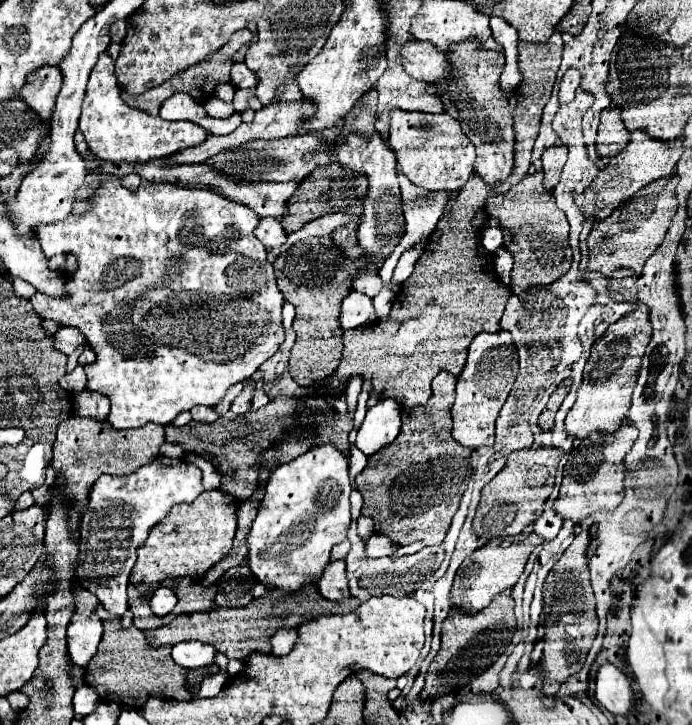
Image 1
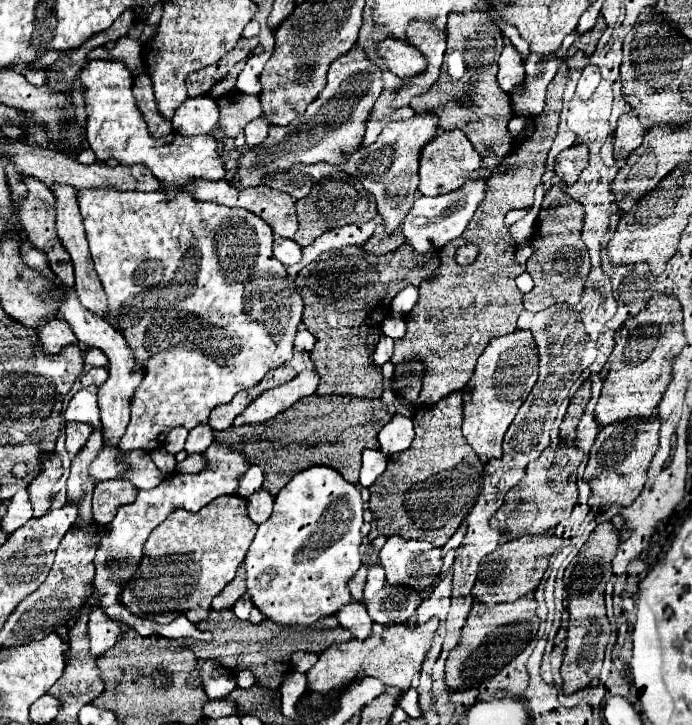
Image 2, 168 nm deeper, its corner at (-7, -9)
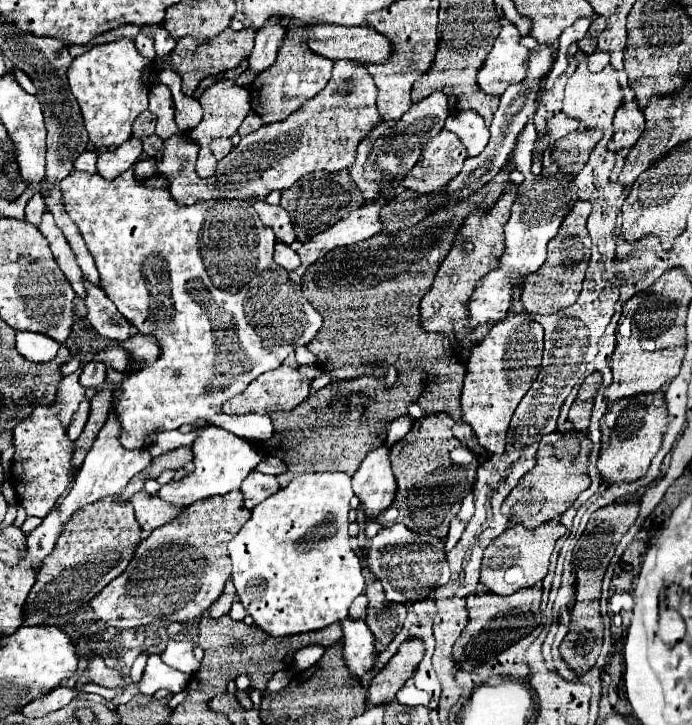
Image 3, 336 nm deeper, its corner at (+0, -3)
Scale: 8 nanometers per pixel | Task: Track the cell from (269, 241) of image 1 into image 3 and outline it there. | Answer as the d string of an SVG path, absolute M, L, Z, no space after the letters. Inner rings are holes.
M282 242L276 244L274 260L276 260L278 266L282 266L282 268L288 270L288 272L292 272L292 270L296 270L296 268L300 266L300 258L298 258L298 254L296 254L290 246L284 246Z

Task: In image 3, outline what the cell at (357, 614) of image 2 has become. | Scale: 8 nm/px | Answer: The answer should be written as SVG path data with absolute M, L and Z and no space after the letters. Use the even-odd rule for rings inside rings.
M344 620L342 622L344 632L344 652L342 658L350 670L350 676L354 676L358 682L364 674L374 672L374 638L368 630L364 620Z

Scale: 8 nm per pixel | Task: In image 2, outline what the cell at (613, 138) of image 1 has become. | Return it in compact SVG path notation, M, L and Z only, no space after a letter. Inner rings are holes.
M633 110L625 112L619 118L615 134L613 134L613 140L615 140L613 156L615 156L615 160L625 160L643 142L643 134L645 134L645 130L639 124L637 114Z

